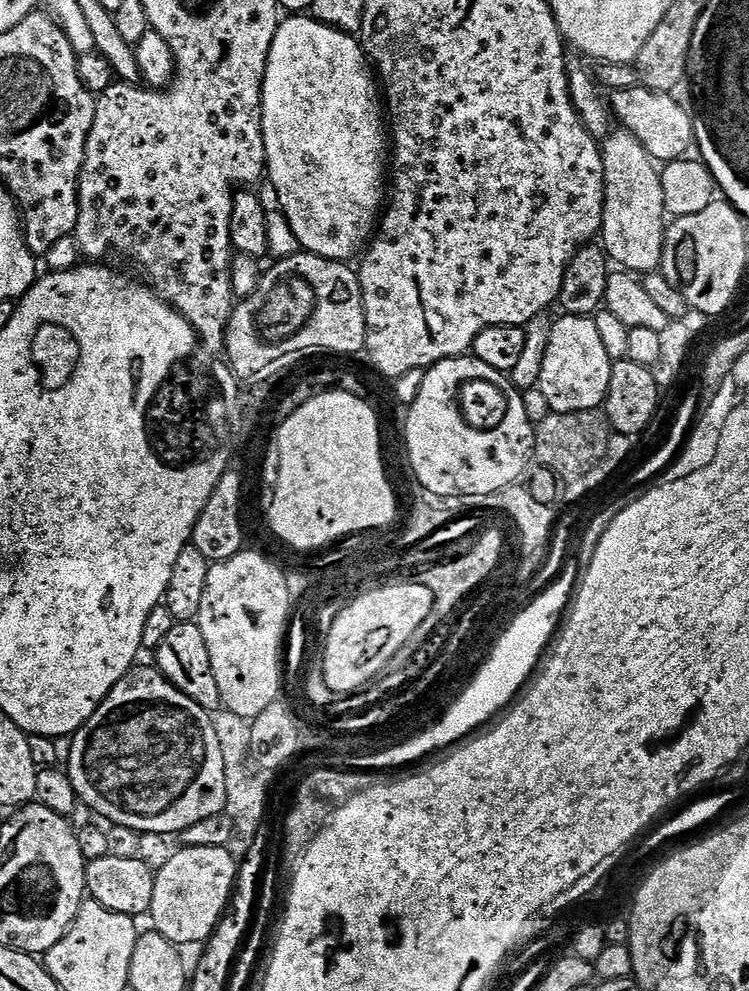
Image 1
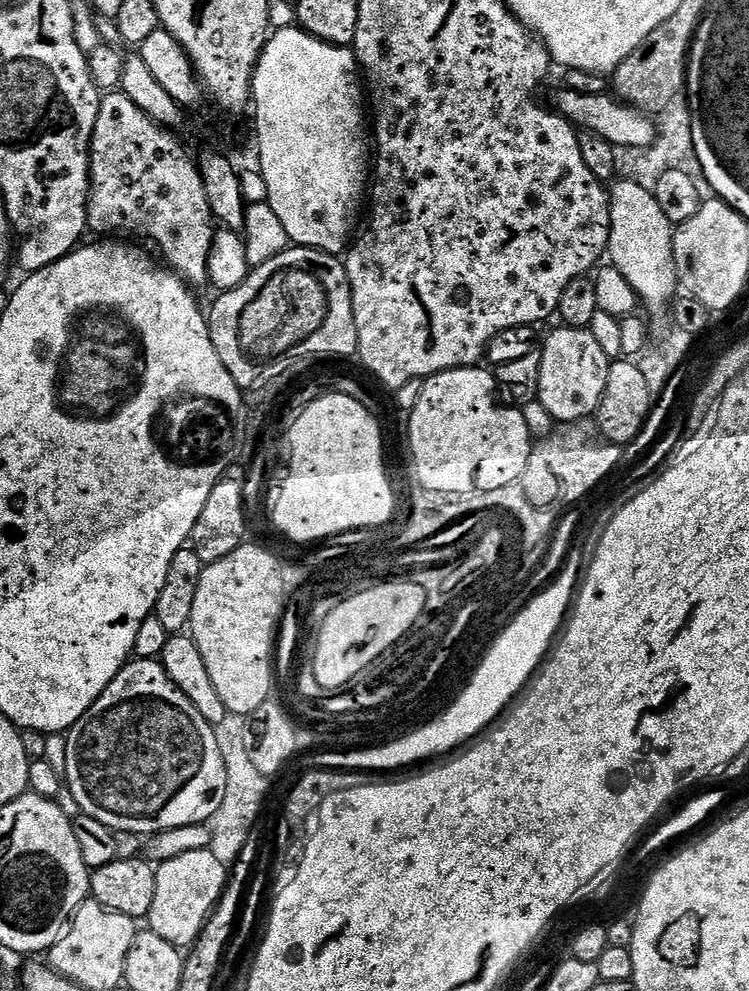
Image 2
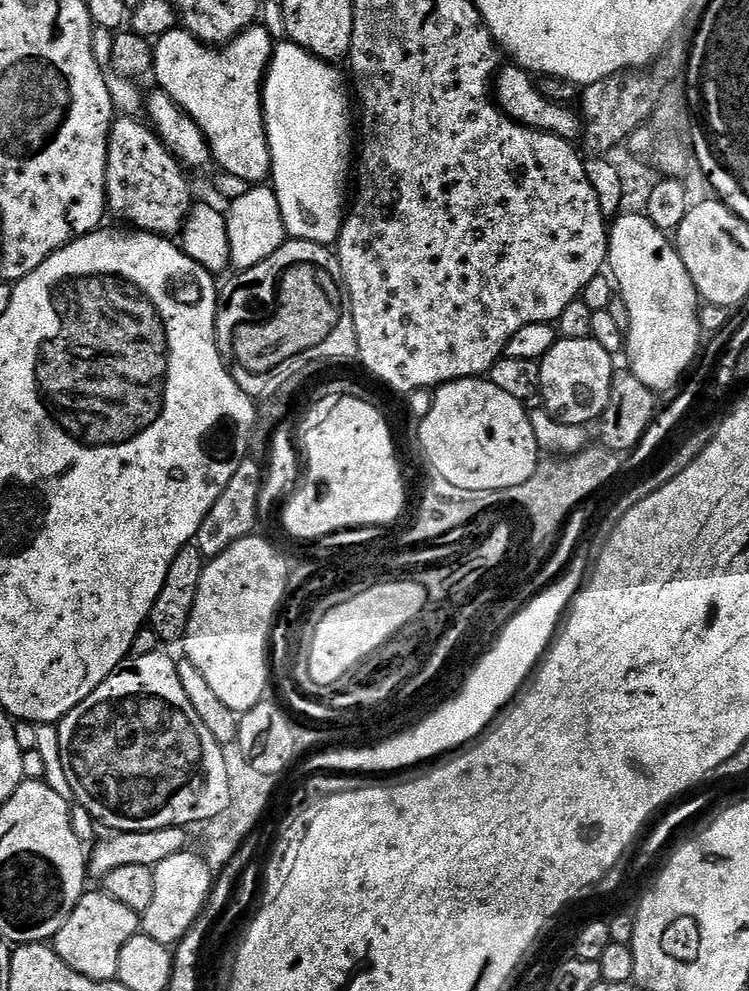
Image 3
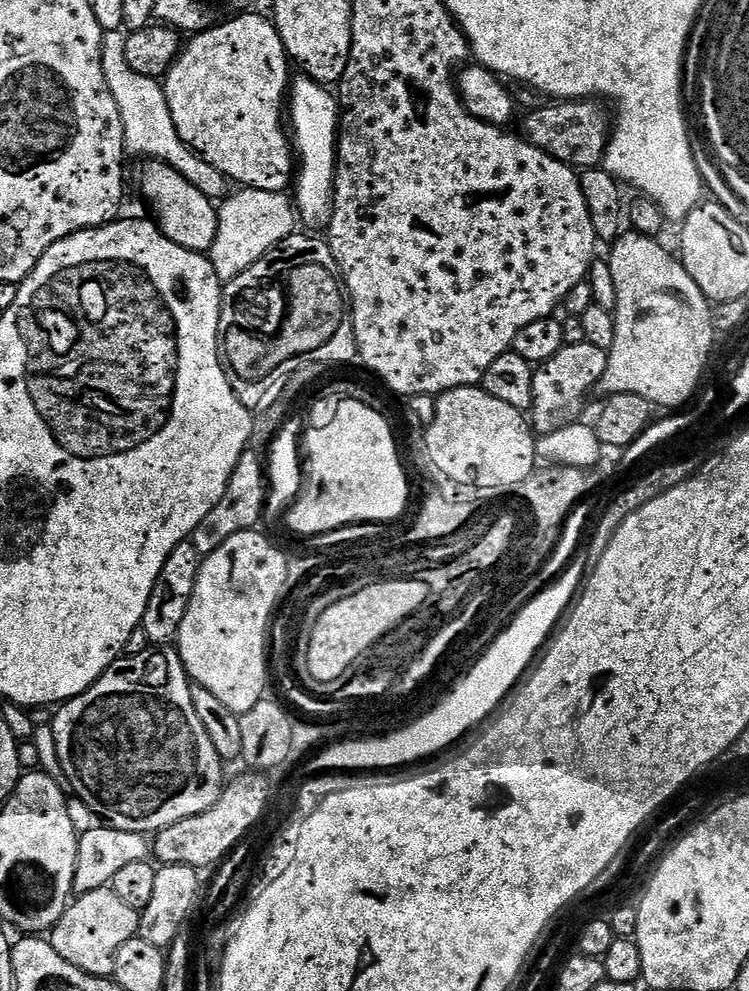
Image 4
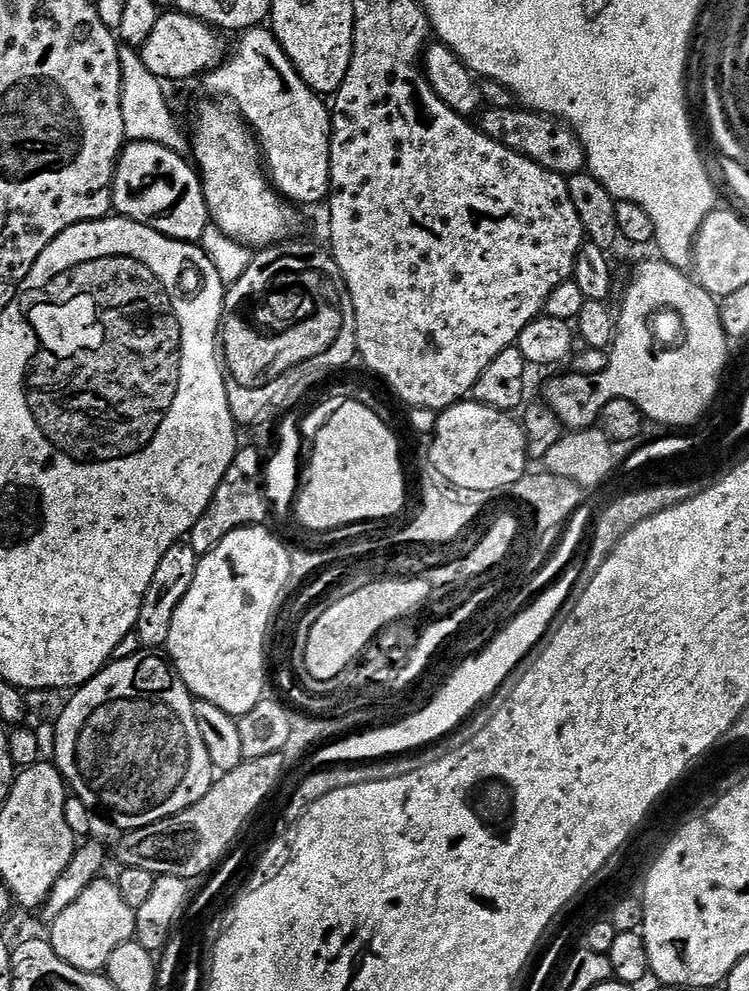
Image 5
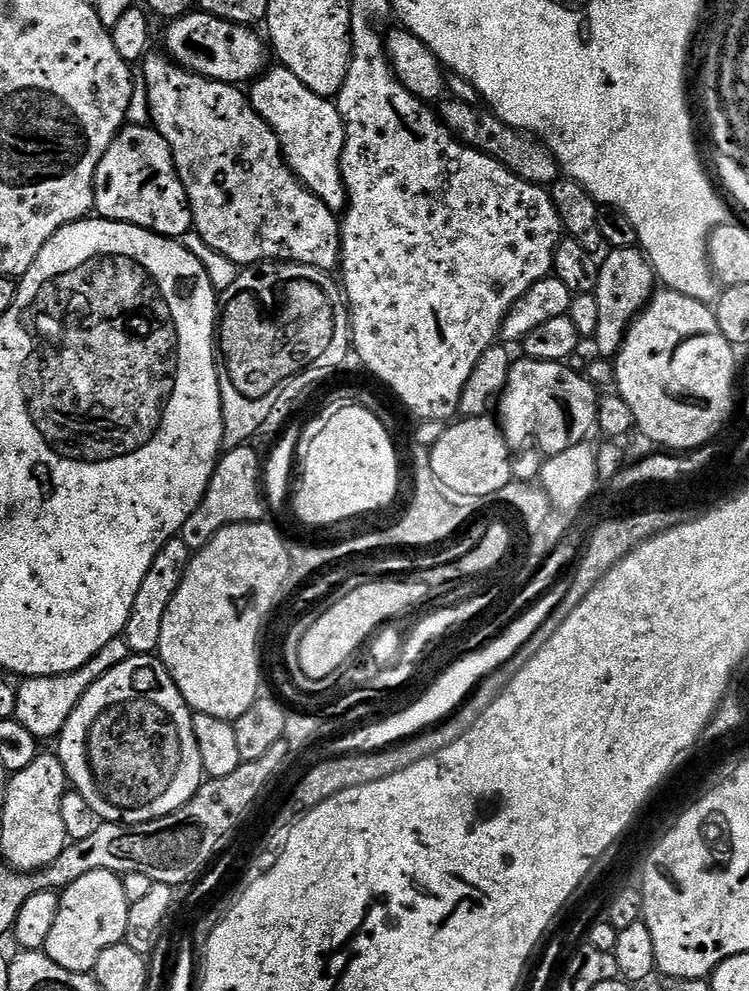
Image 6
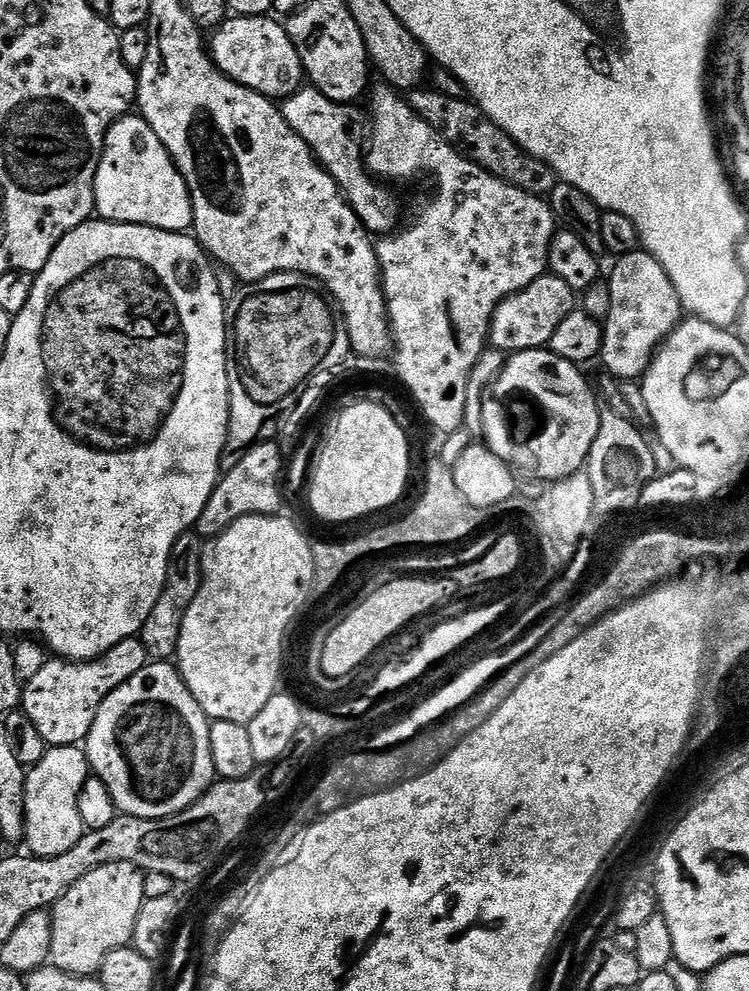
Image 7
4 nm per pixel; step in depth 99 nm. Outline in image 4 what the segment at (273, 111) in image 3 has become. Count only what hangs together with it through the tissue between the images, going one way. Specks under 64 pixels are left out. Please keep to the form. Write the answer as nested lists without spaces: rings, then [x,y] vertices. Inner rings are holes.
[[[303,74],[297,75],[291,81],[290,84],[290,140],[294,145],[295,155],[298,157],[298,171],[294,176],[294,189],[296,188],[296,194],[294,193],[294,205],[295,205],[295,215],[298,217],[299,223],[301,225],[305,224],[305,229],[308,230],[316,230],[312,228],[320,228],[320,230],[327,229],[328,223],[330,222],[330,218],[332,217],[332,192],[334,191],[334,182],[336,181],[336,141],[338,139],[338,129],[340,126],[340,109],[338,107],[338,100],[335,95],[332,96],[327,87],[318,83],[317,80],[311,80],[309,76],[305,76]]]

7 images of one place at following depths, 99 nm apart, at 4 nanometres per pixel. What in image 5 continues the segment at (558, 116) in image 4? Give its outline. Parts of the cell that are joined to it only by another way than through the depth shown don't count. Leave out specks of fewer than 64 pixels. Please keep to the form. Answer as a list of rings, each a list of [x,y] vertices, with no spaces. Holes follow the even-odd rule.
[[[523,106],[508,109],[489,108],[479,117],[478,127],[481,132],[494,138],[494,142],[502,142],[502,146],[530,158],[530,162],[554,174],[567,178],[585,171],[584,148],[580,144],[579,136],[567,124],[553,117],[543,116],[540,112],[529,112]]]

